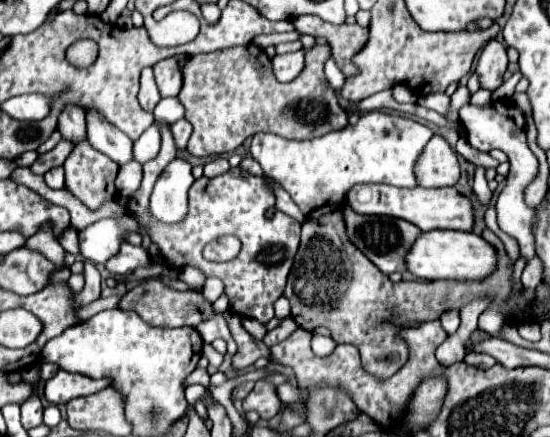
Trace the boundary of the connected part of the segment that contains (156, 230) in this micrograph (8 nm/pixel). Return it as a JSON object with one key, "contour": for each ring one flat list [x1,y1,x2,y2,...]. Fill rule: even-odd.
{"contour":[[161,124,159,153,153,160,143,164,141,186,127,202,129,214,133,214,133,218,139,218,137,222,141,222,141,236,149,236,159,246,161,256,169,262,169,266,177,266,177,270,183,270,185,266,195,266,207,278,219,278,225,284,223,294,229,298,231,314,241,314,243,318,253,318,261,324,267,324,275,316,273,302,283,294,287,274,293,266,293,258,299,246,301,224,275,208,275,196,263,178,253,176,237,166,229,168,221,176,203,176,195,180,195,184,189,190,189,214,185,222,177,226,165,226,150,214,149,199,155,182,176,154,177,148,171,134,171,126],[223,234,233,234,241,240,243,248,239,256,223,264,203,260,203,246]]}

